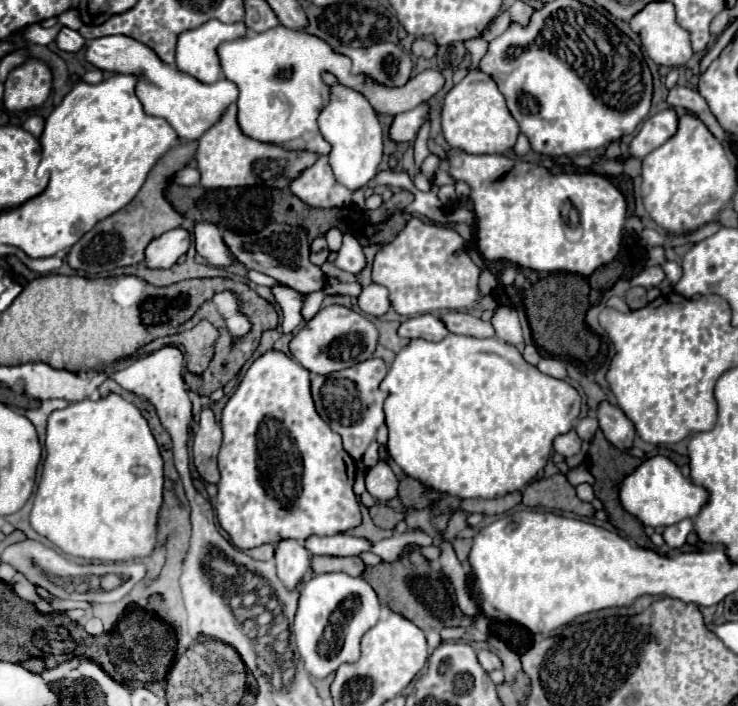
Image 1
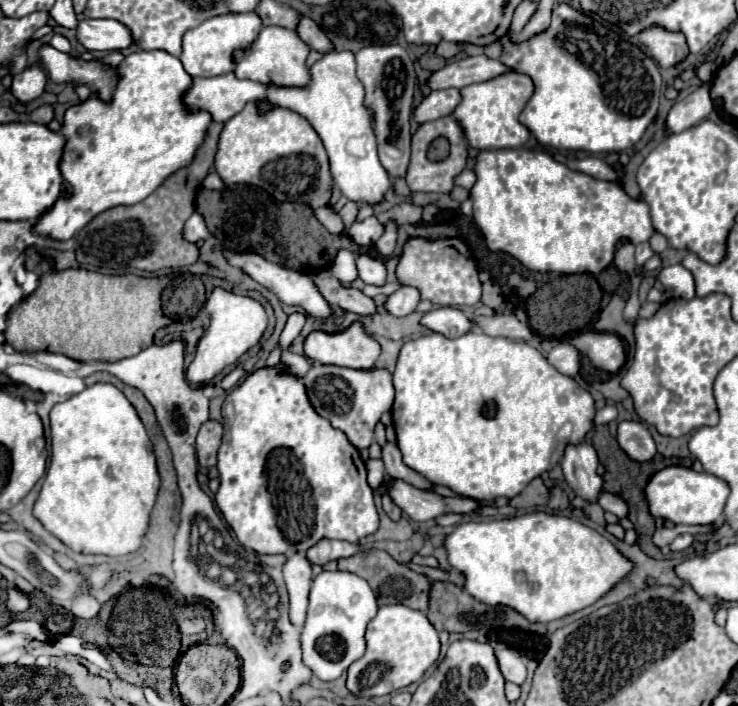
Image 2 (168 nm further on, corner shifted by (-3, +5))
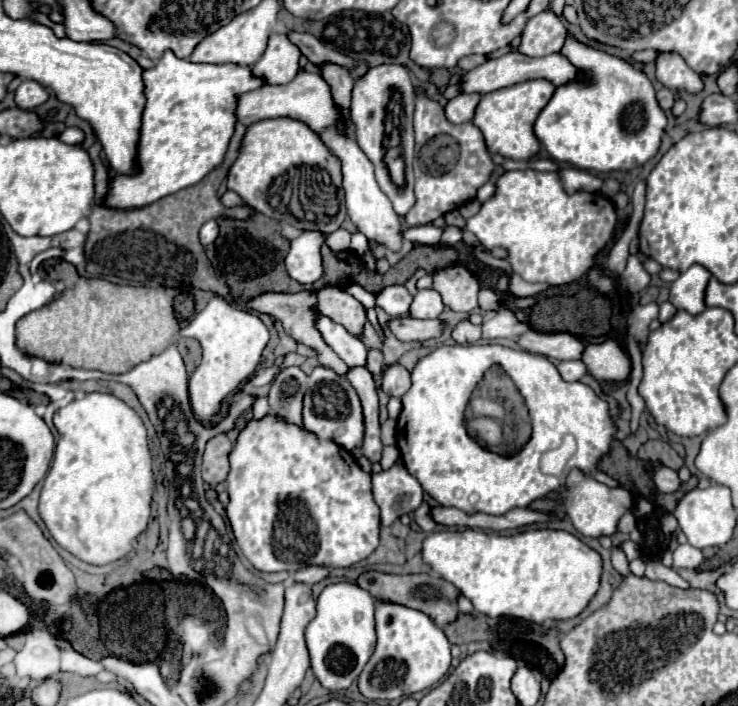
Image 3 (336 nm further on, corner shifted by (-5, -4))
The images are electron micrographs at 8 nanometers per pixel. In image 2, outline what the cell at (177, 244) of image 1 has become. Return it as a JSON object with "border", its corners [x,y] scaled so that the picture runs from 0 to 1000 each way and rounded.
{"border":[[[263,300],[263,303],[255,309],[252,320],[249,320],[249,337],[257,340],[257,343],[271,343],[271,340],[276,340],[282,331],[285,331],[285,329],[282,329],[282,323],[279,323],[276,306],[274,306],[271,300]]]}

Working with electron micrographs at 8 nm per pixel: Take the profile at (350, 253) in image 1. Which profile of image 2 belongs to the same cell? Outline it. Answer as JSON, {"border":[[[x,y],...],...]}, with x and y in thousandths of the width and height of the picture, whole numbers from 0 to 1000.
{"border":[[[493,360],[493,363],[485,363],[482,374],[485,374],[488,397],[493,402],[504,402],[504,405],[520,405],[523,402],[523,380],[515,368]]]}

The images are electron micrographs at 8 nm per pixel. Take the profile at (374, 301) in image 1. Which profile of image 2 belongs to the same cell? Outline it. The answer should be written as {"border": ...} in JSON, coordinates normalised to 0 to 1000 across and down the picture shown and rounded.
{"border":[[[545,405],[539,414],[526,419],[523,439],[534,448],[553,448],[564,439],[566,428],[569,428],[569,414],[558,405]]]}

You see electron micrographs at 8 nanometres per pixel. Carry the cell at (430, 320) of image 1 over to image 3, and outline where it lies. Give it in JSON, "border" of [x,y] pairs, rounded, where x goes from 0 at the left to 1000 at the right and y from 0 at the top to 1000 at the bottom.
{"border":[[[623,455],[615,466],[612,466],[612,480],[623,489],[637,489],[637,486],[648,486],[653,480],[653,463],[640,460],[637,455]]]}

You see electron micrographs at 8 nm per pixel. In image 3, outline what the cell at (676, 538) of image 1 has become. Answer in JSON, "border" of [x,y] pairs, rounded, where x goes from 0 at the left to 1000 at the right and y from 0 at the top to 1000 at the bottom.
{"border":[[[935,769],[919,772],[919,775],[913,778],[913,806],[921,806],[921,803],[940,806],[940,803],[946,803],[951,795],[954,795],[951,780],[943,778],[943,775],[938,775]]]}

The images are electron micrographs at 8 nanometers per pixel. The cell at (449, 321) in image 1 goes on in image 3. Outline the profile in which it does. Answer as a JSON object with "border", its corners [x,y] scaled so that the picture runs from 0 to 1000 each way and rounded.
{"border":[[[715,466],[699,480],[699,486],[718,500],[729,500],[753,511],[786,508],[791,497],[791,486],[772,472],[729,472]]]}

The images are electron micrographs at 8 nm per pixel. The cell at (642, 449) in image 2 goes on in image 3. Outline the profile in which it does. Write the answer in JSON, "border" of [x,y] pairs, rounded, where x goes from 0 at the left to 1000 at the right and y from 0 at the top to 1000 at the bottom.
{"border":[[[889,659],[889,661],[881,661],[878,667],[881,667],[881,676],[883,676],[883,681],[886,681],[886,687],[889,687],[892,695],[911,698],[911,695],[919,693],[921,678],[919,678],[919,673],[916,673],[913,664],[908,664],[902,659]]]}

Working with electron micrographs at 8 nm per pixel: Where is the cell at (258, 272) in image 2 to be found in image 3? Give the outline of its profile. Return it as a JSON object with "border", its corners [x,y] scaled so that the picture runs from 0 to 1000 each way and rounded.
{"border":[[[425,432],[420,441],[425,443],[425,463],[434,469],[442,489],[455,497],[472,520],[496,514],[496,492],[480,475],[474,475],[466,460],[458,460],[447,449],[442,449],[431,438],[431,432]]]}

